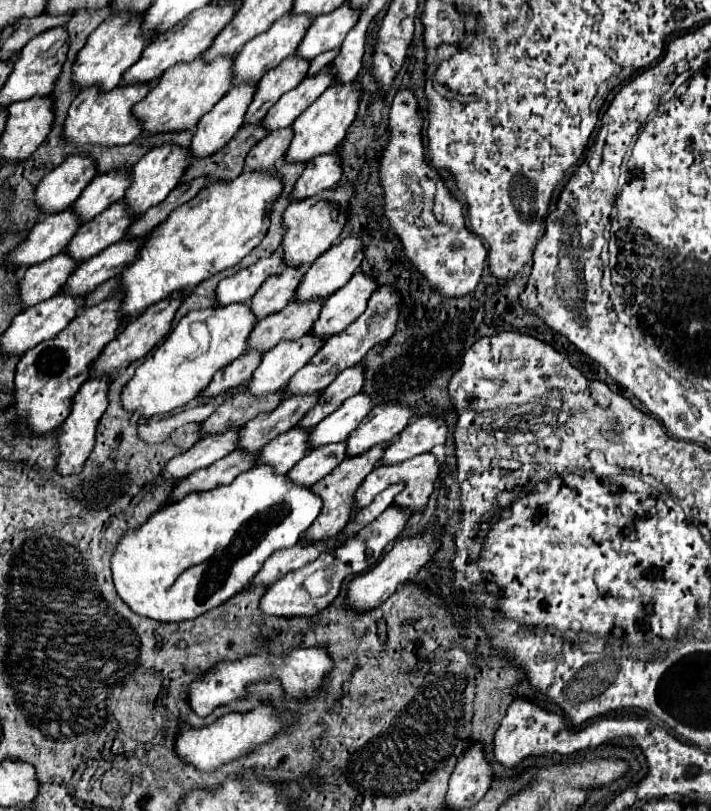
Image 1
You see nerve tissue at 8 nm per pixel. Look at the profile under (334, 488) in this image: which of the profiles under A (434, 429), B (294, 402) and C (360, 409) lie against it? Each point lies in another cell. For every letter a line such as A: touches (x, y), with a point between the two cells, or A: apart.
A: touches (383, 454)
B: apart
C: apart

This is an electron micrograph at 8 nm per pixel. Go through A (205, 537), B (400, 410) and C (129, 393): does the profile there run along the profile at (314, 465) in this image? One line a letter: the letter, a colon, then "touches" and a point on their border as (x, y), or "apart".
A: touches (296, 482)
B: touches (346, 448)
C: apart

